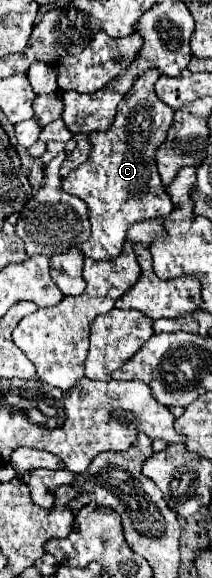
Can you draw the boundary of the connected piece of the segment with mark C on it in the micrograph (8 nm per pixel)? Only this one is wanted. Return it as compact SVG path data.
M155 70L139 76L135 86L117 106L113 126L107 132L89 134L93 144L89 160L63 180L63 190L79 196L89 206L91 238L83 244L83 254L93 260L117 258L121 254L125 234L133 222L163 218L173 210L173 202L161 184L155 162L155 152L165 142L169 124L173 124L173 110L155 94L153 84L157 78L159 72Z

